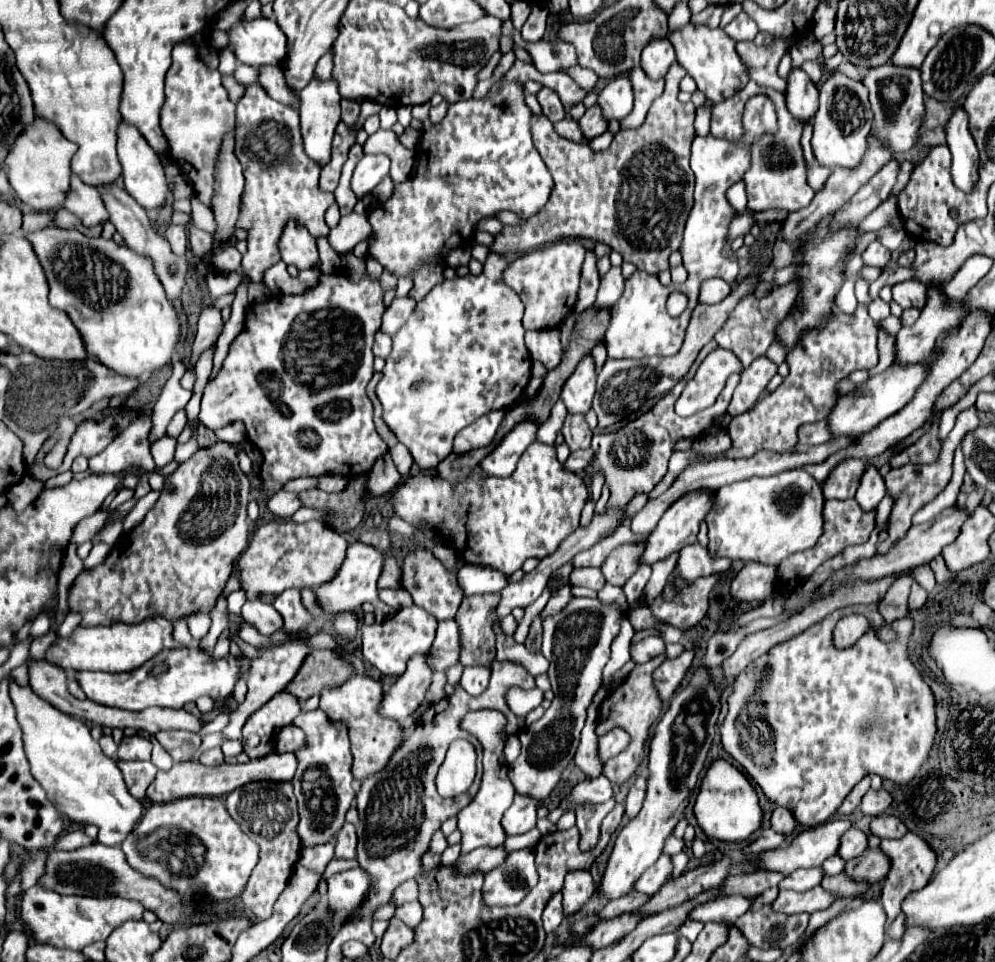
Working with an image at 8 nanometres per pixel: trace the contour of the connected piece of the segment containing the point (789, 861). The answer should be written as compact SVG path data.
M834 819L834 821L822 823L822 825L814 827L814 829L808 829L804 833L800 833L794 841L790 841L788 845L784 845L780 849L762 851L762 853L742 853L740 861L752 861L758 871L778 871L782 875L790 875L796 869L820 867L824 863L824 859L828 859L830 855L834 855L834 851L838 851L840 837L850 827L852 827L852 823L848 819Z

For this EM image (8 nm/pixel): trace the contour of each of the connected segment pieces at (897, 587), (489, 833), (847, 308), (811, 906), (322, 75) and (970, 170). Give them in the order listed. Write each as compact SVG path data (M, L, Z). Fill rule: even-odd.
M910 569L890 585L888 593L880 601L880 613L888 623L900 619L902 615L908 615L908 595L910 595L912 583L914 581L912 581L912 569Z
M482 709L472 711L462 719L462 729L474 735L484 749L484 777L480 791L476 797L458 813L458 829L462 831L462 853L468 853L476 847L500 847L506 839L506 831L502 831L502 815L512 805L514 785L508 779L508 763L504 761L504 739L502 727L506 725L506 717L500 711Z
M846 279L844 287L840 287L840 293L836 295L836 309L842 313L852 313L854 307L858 305L854 295L854 281L856 279Z
M814 887L804 893L780 891L772 903L772 909L774 909L774 913L786 913L786 915L814 913L814 911L830 907L834 901L836 901L834 895L826 893L822 887Z
M328 51L320 61L318 61L318 67L316 67L316 73L314 73L318 79L326 81L330 79L332 75L332 51Z
M960 107L954 111L952 119L946 125L948 149L952 153L952 179L954 185L970 193L978 181L978 149L968 131L968 115Z

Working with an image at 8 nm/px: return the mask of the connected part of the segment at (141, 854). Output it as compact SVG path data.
M202 797L202 799L176 799L174 803L154 803L154 805L144 813L144 817L142 817L142 821L138 823L138 827L134 829L134 833L122 843L122 851L124 851L128 863L130 863L134 869L138 869L138 871L144 873L144 875L156 877L156 879L162 881L166 887L172 887L172 889L180 891L186 901L194 901L196 895L202 895L204 899L210 899L210 901L228 901L228 899L240 897L240 893L242 893L242 889L244 889L244 885L246 885L246 881L248 881L248 877L250 877L250 873L252 873L252 869L254 869L254 865L258 863L258 845L256 845L254 841L250 841L250 839L242 833L242 829L238 827L238 823L228 815L222 799L210 799L210 797Z

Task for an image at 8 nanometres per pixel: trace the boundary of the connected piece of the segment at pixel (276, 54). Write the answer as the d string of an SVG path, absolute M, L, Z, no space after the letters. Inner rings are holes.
M260 17L230 29L230 45L240 63L250 67L282 65L286 59L286 35L276 21Z

